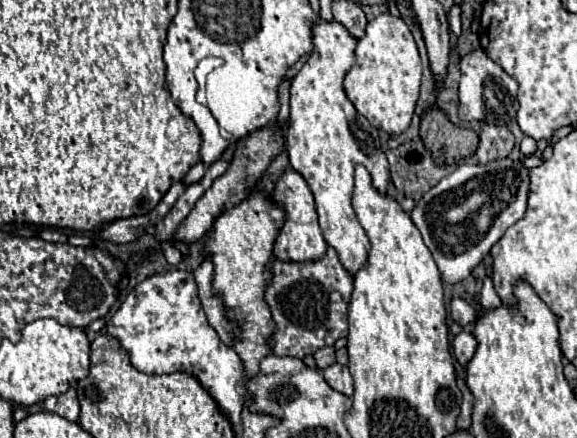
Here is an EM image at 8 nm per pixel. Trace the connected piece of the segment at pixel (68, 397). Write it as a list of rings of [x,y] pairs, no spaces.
[[[69,389],[63,395],[47,397],[43,401],[43,405],[45,405],[47,411],[57,413],[57,415],[69,419],[69,421],[77,421],[79,419],[79,399],[77,399],[77,391],[75,389]]]

